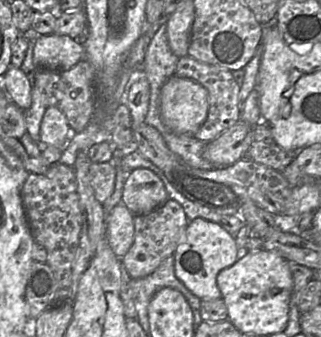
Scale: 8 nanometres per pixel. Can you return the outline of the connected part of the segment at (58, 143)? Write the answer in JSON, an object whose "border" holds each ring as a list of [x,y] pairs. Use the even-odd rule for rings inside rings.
{"border":[[[55,106],[47,107],[40,127],[40,144],[63,149],[71,138],[65,114]]]}

